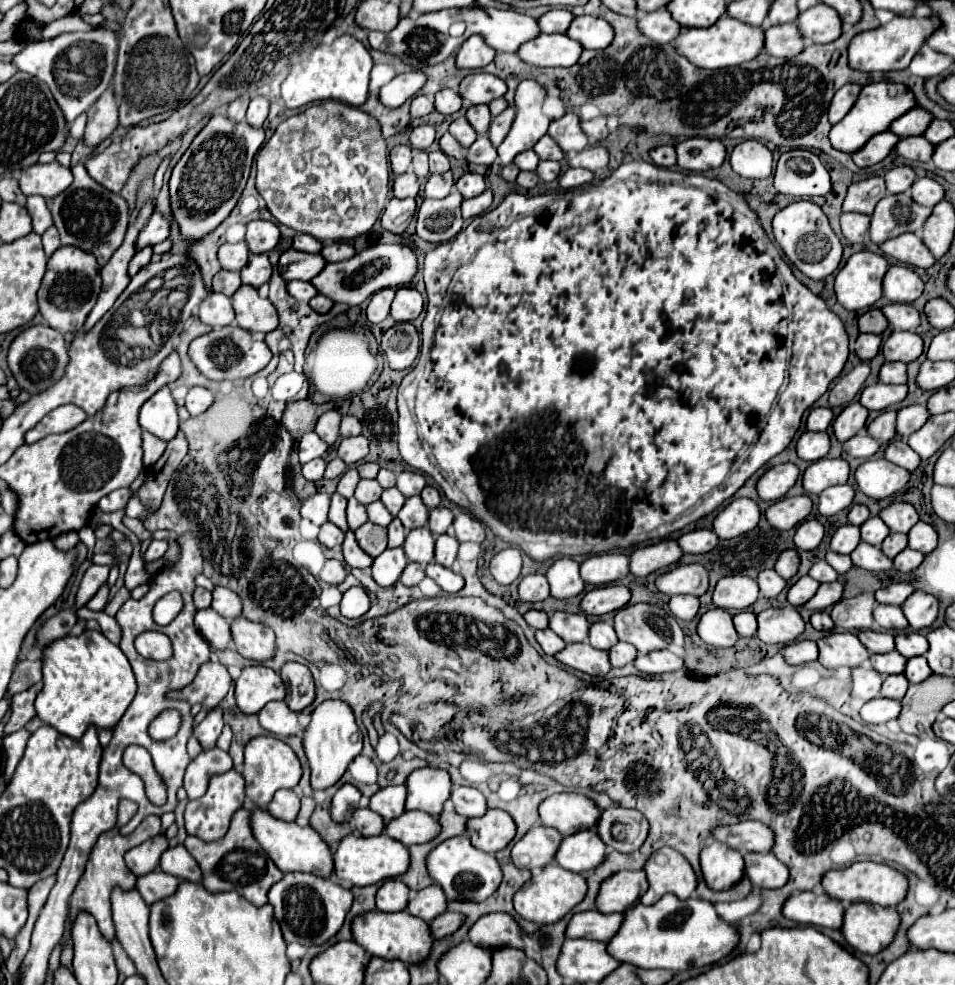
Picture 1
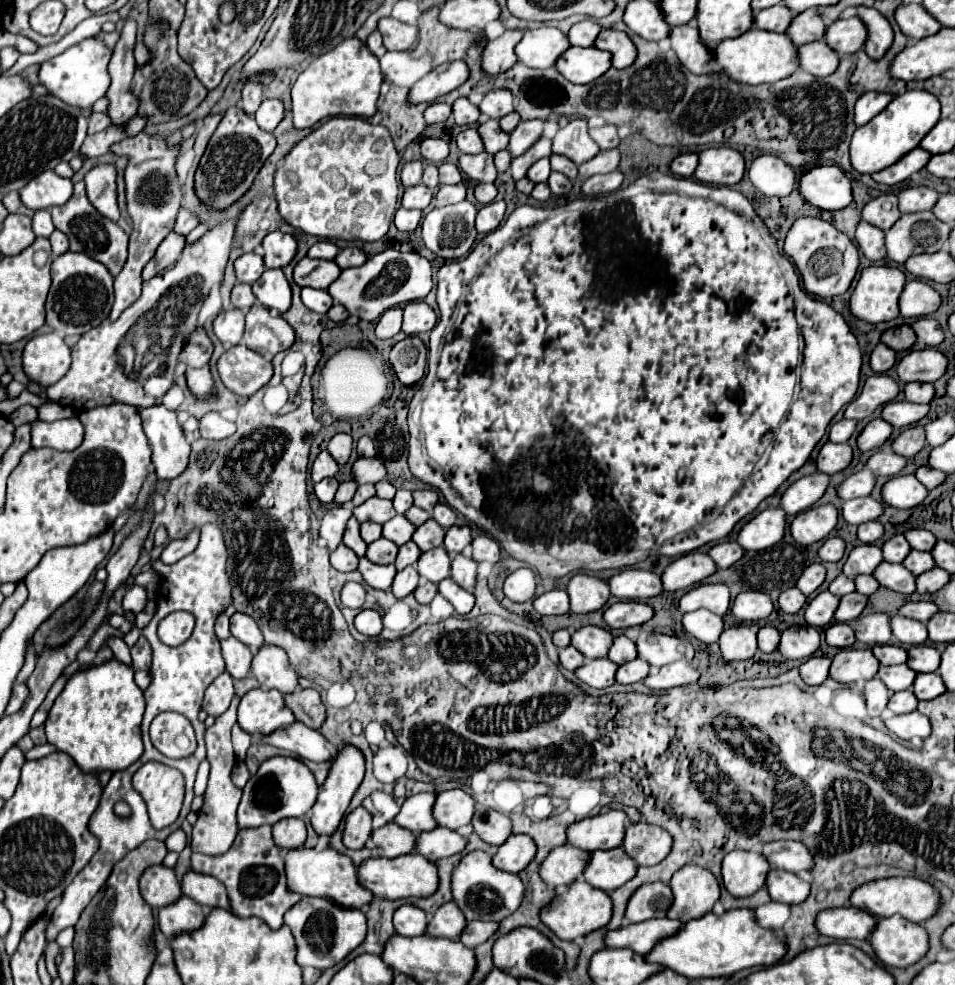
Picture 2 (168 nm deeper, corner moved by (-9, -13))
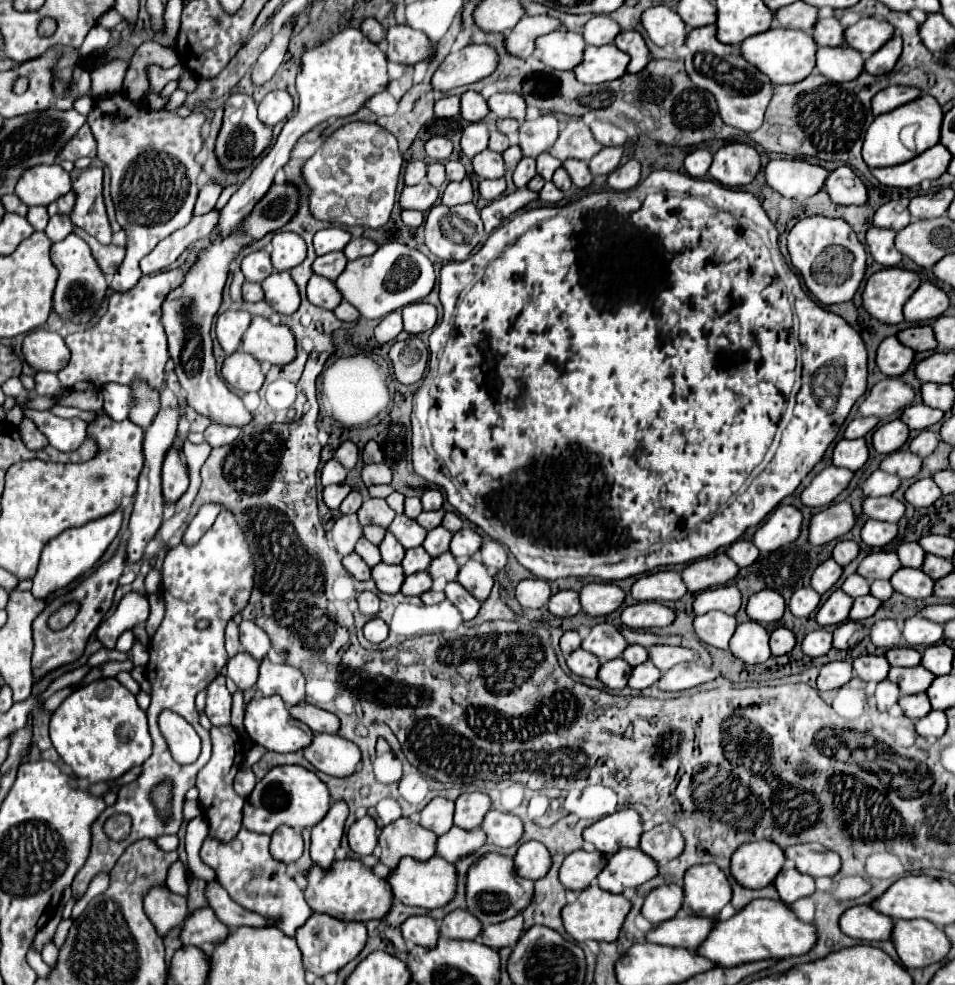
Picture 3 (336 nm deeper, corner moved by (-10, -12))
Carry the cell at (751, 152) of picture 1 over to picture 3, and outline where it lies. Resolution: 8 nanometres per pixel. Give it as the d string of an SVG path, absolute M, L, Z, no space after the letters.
M772 159L766 169L766 181L780 195L790 199L808 199L816 195L824 183L828 169L802 159Z

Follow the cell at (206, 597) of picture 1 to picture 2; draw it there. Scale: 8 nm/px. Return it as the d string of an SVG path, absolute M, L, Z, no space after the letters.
M227 614L217 616L217 620L215 620L215 634L217 634L217 638L227 638L227 636L231 636L231 634L229 634L229 616L227 616Z

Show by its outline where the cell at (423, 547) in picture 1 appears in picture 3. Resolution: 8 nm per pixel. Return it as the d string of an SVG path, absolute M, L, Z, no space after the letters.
M444 553L444 555L436 557L436 559L432 559L430 569L428 569L432 579L440 579L442 577L444 581L454 581L458 571L460 571L460 567L458 567L458 563L456 563L452 553Z

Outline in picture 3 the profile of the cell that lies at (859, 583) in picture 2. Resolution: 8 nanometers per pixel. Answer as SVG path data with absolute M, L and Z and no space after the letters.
M874 581L874 583L872 583L872 595L874 595L876 599L886 601L886 599L892 597L892 593L894 593L894 589L892 589L892 585L890 585L888 581Z

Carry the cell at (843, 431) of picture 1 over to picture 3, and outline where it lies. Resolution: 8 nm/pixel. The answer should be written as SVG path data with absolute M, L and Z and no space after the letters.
M894 419L876 429L872 443L878 453L890 455L892 451L898 451L908 441L908 437L910 437L910 429L900 419Z

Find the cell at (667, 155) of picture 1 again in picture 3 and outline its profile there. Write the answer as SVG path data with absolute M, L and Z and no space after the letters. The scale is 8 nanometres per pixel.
M696 149L686 157L684 167L690 177L704 177L710 169L710 163L712 163L712 153L708 149Z

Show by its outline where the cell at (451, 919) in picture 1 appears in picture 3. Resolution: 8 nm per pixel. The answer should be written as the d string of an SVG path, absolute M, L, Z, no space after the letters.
M516 915L514 919L486 927L480 935L480 941L492 949L514 947L518 943L518 939L522 937L522 933L524 933L524 919L522 919L522 915Z

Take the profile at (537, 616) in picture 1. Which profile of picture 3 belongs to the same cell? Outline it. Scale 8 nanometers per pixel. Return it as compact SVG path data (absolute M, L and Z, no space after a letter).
M566 631L566 633L562 635L562 639L560 639L560 649L562 649L564 655L570 655L570 653L576 651L580 645L582 645L582 639L580 639L580 635L578 635L576 631Z

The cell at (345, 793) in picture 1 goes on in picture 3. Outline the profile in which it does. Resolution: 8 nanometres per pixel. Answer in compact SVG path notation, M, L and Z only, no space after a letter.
M362 817L358 819L350 829L348 829L348 843L350 849L358 855L372 855L376 847L376 823L372 817Z

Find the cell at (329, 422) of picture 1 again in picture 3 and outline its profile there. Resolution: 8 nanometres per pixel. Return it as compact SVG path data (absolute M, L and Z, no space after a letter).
M344 441L338 451L336 451L336 459L346 467L346 469L354 469L354 465L358 463L358 447L352 441Z

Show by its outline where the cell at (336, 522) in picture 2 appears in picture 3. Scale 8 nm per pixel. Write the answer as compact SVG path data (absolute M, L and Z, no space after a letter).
M342 515L336 519L332 535L336 539L336 551L344 557L354 551L354 545L362 537L362 525L358 523L356 515Z

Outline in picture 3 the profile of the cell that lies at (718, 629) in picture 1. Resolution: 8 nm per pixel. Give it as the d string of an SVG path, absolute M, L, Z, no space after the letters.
M756 621L740 623L734 637L730 639L730 651L748 665L764 663L772 657L770 653L770 633Z

